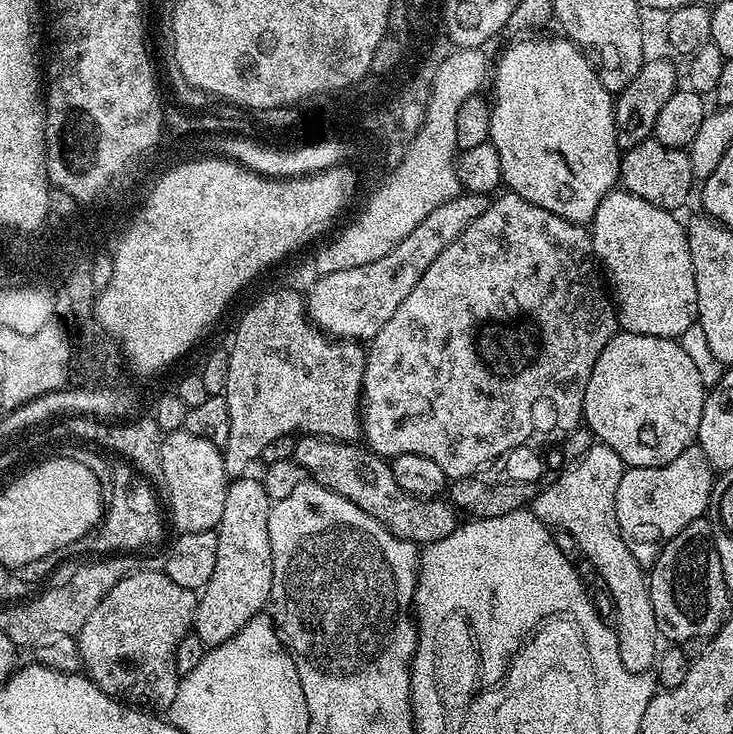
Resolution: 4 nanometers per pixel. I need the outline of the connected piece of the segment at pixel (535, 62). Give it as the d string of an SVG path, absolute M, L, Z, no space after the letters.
M544 36L541 40L528 40L520 38L512 44L500 56L500 61L494 64L494 80L496 76L496 102L491 105L491 137L490 143L498 150L498 158L502 162L503 183L511 191L518 193L526 202L534 202L534 206L542 206L542 210L550 210L562 218L566 218L571 224L581 226L591 221L592 215L598 210L602 198L617 187L620 178L620 158L622 151L616 144L615 114L613 112L613 93L602 86L598 74L592 69L592 63L588 57L567 38L556 36Z

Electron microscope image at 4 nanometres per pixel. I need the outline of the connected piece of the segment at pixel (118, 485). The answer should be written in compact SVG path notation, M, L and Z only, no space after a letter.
M127 463L118 464L112 472L112 493L107 493L102 519L88 533L86 544L99 554L140 554L155 549L152 547L164 536L164 520L160 517L160 504L148 485L151 483Z

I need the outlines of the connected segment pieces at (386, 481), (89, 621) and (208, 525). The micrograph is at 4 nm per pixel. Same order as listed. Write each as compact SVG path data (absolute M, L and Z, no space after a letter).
M307 434L301 435L296 442L290 456L307 479L354 502L358 510L370 514L370 518L377 520L381 527L390 530L398 538L411 540L417 546L427 546L446 538L458 526L458 513L447 499L423 500L421 496L403 492L398 482L394 482L391 463L367 447L356 442L330 440L327 436Z
M163 571L139 572L130 578L122 578L122 582L118 582L118 586L114 586L98 606L94 606L94 614L86 618L86 626L82 626L78 634L81 662L88 679L113 698L131 702L144 710L166 710L174 702L178 683L175 648L193 627L197 599L193 589L170 582Z
M186 431L168 432L160 442L161 466L159 475L164 476L168 487L168 504L172 507L172 520L176 523L175 531L211 532L222 518L222 506L226 506L226 490L230 477L224 469L224 454L206 442Z

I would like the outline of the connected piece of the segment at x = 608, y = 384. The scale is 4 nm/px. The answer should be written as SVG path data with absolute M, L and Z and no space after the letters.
M620 330L610 338L610 342L606 342L602 354L598 354L598 362L594 362L594 370L586 382L586 390L584 391L582 420L586 427L592 431L593 437L601 444L609 444L622 457L628 468L661 468L674 462L674 458L678 458L678 454L682 454L682 450L696 444L698 426L702 422L702 406L705 395L706 389L701 376L698 375L698 369L695 368L693 360L686 354L686 350L682 350L679 342L675 339L667 340L661 336L643 336Z

